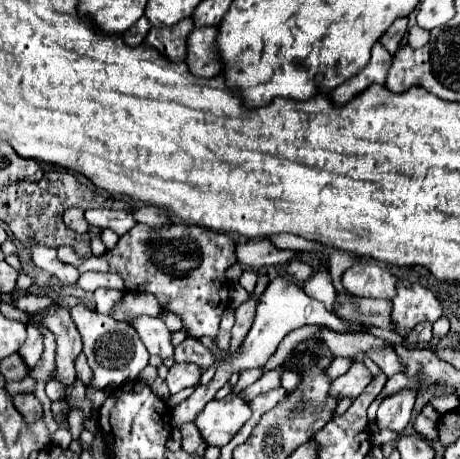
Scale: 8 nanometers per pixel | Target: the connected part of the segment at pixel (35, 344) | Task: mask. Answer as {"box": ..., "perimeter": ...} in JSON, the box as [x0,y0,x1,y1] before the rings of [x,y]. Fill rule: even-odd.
{"box":[19,325,43,369],"perimeter":[[[27,325],[27,341],[19,349],[19,355],[25,359],[27,367],[33,369],[43,353],[43,333],[35,325]]]}

